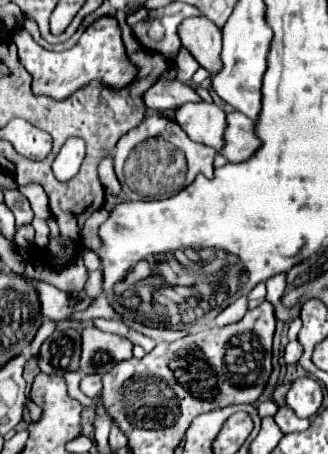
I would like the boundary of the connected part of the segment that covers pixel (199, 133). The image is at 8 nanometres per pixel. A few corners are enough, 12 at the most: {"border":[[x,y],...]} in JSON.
{"border":[[185,103],[175,121],[189,139],[223,149],[227,119],[215,103]]}

